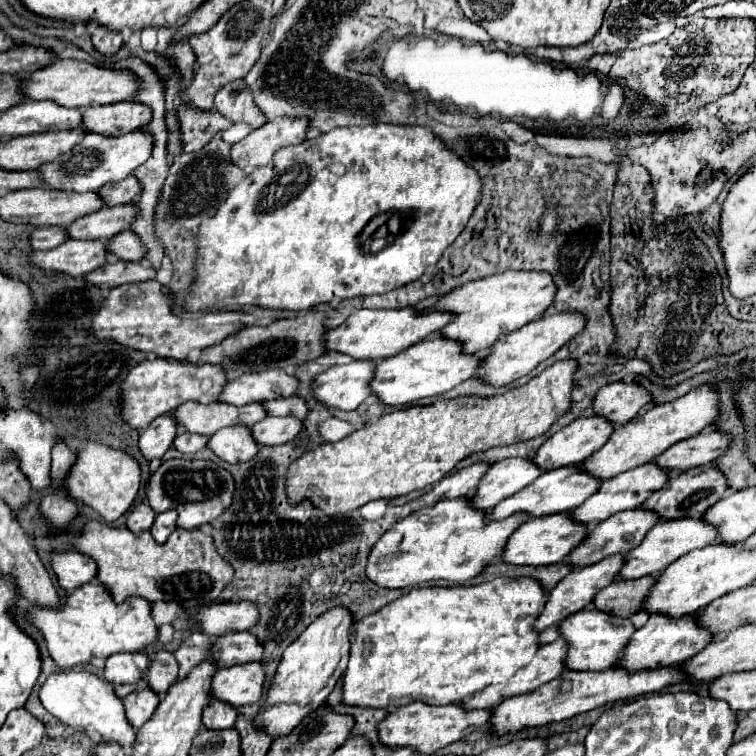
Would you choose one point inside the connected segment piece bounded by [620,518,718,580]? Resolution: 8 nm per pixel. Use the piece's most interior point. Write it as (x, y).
(668, 540)

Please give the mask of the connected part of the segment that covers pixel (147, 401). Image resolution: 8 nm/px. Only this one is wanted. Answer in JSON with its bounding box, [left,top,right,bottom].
[122,358,228,430]

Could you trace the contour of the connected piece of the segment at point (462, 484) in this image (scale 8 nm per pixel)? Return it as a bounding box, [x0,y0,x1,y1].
[410,462,490,510]

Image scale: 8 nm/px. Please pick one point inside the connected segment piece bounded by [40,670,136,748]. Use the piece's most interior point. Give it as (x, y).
(80, 699)

